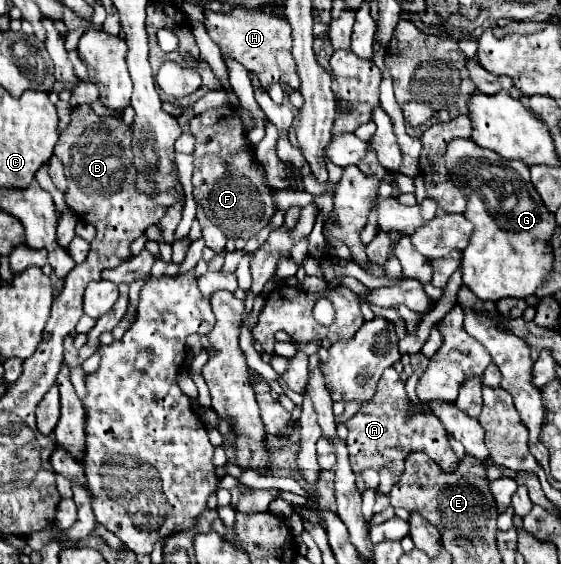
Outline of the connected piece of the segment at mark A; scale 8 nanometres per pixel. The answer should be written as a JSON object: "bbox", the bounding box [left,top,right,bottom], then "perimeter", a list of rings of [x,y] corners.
{"bbox":[346,368,458,476],"perimeter":[[[394,368],[384,370],[374,398],[368,400],[354,418],[346,420],[346,426],[349,461],[356,475],[360,475],[364,468],[380,470],[384,464],[394,464],[392,472],[400,476],[404,470],[404,458],[414,450],[426,452],[434,462],[442,466],[442,470],[454,470],[458,466],[458,456],[452,452],[440,420],[434,414],[410,412],[410,398]]]}

